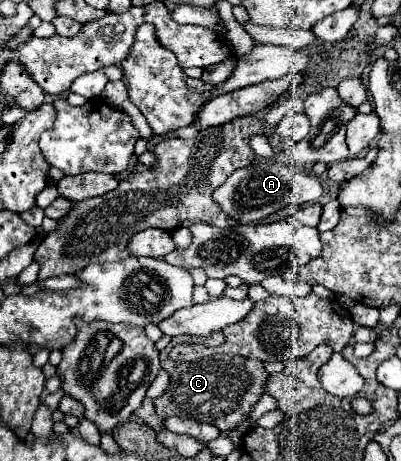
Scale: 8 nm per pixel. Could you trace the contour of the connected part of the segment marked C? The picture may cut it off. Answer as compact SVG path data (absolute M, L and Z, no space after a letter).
M184 335L172 338L165 349L160 351L160 363L162 369L170 375L168 389L154 401L156 415L166 421L168 417L188 417L194 421L216 425L222 433L236 429L238 423L242 423L250 411L252 405L260 399L264 385L268 381L268 373L262 365L262 361L246 359L246 357L232 357L232 355L216 355L210 359L194 361L194 363L176 363L168 357L170 349L178 343L186 341L201 343L201 339L195 336Z

